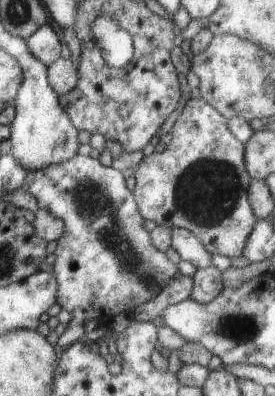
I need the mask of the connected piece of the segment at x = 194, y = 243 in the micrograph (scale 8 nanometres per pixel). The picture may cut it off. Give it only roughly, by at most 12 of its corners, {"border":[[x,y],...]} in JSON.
{"border":[[171,227],[172,248],[196,268],[213,266],[213,255],[187,229]]}

